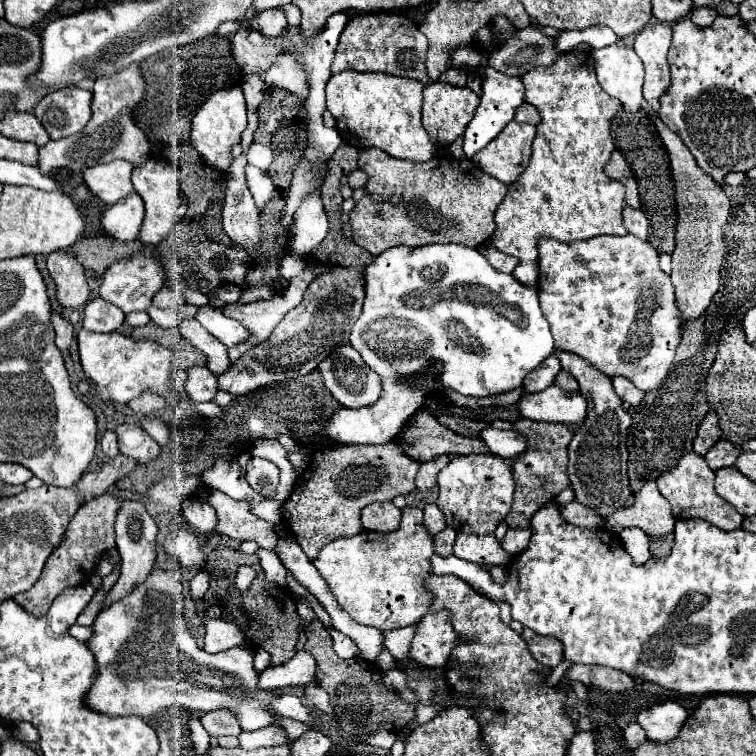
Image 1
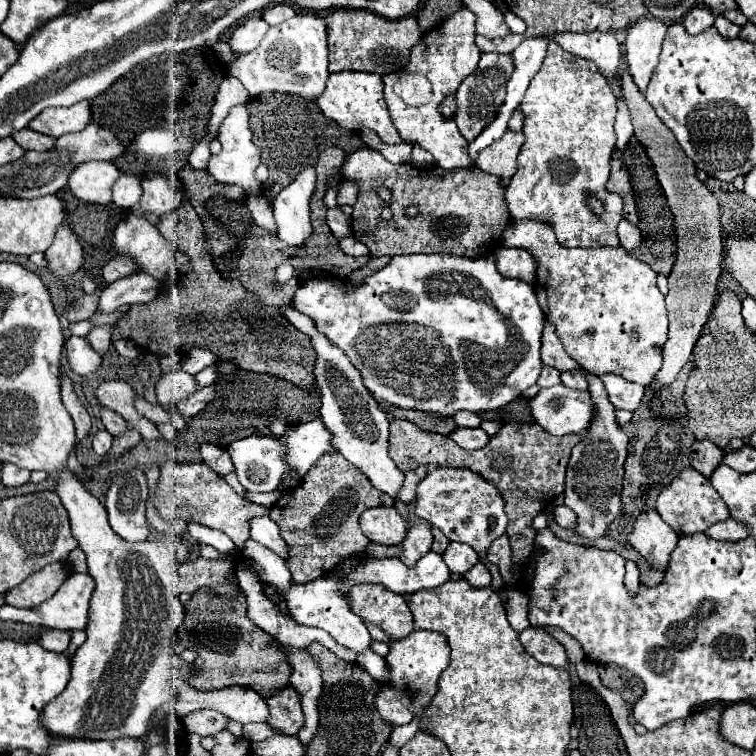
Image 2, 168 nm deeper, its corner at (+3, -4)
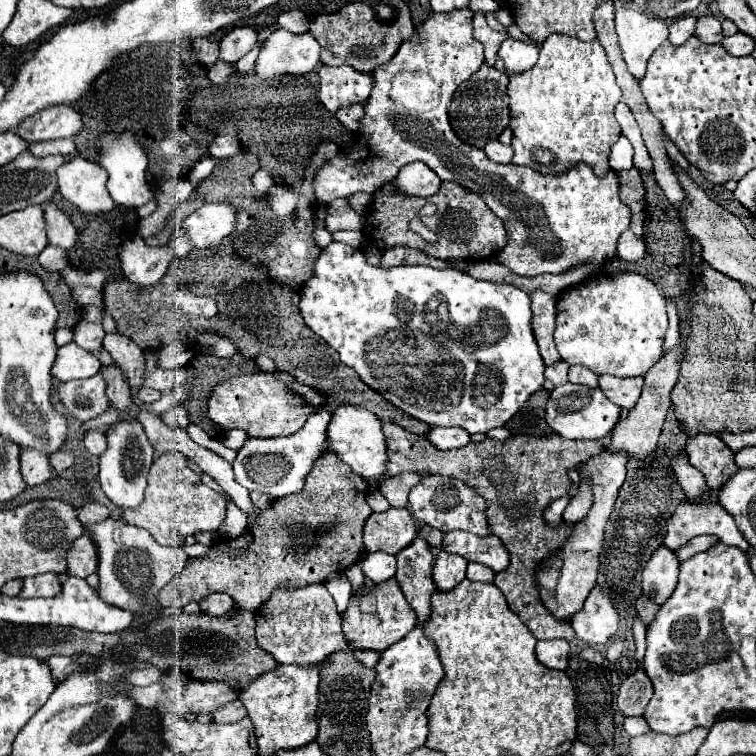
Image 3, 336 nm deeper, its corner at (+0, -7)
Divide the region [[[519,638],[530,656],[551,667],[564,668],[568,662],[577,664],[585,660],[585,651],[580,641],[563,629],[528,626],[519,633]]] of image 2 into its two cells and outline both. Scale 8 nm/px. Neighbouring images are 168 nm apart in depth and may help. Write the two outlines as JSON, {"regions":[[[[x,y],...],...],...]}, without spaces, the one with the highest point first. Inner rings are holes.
{"regions":[[[[528,626],[519,633],[520,641],[530,656],[551,667],[564,668],[568,663],[566,651],[545,628]]],[[[548,626],[545,631],[563,645],[569,663],[577,664],[585,660],[585,651],[582,649],[582,644],[575,637],[568,635],[563,629],[557,627]]]]}

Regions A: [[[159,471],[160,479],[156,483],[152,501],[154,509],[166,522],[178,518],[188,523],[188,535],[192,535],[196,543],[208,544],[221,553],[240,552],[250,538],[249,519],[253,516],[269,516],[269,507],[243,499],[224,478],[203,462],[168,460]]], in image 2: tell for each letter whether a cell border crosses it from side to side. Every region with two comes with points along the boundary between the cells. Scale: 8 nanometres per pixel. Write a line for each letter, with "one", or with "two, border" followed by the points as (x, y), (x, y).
A: two, border (189, 524), (191, 522), (204, 524), (223, 532), (237, 550)

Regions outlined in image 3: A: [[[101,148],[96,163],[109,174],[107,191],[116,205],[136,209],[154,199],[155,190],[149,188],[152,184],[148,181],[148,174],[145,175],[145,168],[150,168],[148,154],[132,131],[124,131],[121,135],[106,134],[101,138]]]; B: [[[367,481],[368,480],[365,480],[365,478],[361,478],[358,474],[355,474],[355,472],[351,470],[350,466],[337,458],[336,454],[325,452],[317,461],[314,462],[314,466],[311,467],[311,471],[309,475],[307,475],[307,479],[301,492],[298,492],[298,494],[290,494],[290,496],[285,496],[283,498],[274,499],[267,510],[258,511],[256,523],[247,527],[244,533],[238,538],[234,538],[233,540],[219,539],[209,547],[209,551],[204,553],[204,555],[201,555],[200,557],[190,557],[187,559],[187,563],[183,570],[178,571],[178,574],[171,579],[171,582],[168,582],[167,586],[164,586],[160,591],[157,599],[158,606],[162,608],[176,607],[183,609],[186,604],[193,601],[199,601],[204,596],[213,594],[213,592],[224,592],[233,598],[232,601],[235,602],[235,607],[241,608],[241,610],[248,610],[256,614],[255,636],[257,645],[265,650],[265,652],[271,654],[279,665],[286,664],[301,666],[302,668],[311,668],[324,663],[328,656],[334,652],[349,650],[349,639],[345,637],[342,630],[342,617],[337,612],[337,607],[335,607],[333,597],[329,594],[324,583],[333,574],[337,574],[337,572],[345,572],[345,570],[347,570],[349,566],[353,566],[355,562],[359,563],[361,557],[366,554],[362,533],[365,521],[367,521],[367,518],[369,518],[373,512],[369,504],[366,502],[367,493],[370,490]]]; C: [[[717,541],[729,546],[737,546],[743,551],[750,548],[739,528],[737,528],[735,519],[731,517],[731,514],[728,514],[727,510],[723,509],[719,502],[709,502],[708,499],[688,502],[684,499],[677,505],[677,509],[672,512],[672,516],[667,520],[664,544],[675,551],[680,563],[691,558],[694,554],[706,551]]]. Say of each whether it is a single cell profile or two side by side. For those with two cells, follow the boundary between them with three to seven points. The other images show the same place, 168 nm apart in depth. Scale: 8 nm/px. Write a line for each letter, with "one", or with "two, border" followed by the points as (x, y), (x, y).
A: one
B: two, border (323, 584), (311, 583), (292, 589), (277, 589), (253, 612)
C: two, border (719, 540), (713, 534), (700, 534), (673, 550)

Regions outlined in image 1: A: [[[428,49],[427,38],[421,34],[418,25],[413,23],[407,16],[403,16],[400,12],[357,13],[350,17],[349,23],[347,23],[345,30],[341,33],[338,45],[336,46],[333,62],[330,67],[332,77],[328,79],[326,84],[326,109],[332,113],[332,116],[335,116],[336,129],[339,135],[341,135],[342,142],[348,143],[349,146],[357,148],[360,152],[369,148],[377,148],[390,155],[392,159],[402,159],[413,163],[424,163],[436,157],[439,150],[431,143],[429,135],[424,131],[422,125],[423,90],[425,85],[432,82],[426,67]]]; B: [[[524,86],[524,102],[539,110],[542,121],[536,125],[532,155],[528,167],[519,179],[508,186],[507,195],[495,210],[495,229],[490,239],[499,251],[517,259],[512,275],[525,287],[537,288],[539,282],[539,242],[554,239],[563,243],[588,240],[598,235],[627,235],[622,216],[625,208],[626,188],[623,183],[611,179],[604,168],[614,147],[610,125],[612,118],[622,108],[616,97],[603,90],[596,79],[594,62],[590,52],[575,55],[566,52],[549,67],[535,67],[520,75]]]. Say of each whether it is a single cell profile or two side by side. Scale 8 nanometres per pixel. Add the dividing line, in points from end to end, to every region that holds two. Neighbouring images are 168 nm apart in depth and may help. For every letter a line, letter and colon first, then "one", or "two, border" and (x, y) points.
A: two, border (332, 74), (346, 69), (358, 72), (386, 72), (418, 80), (423, 86)
B: one

